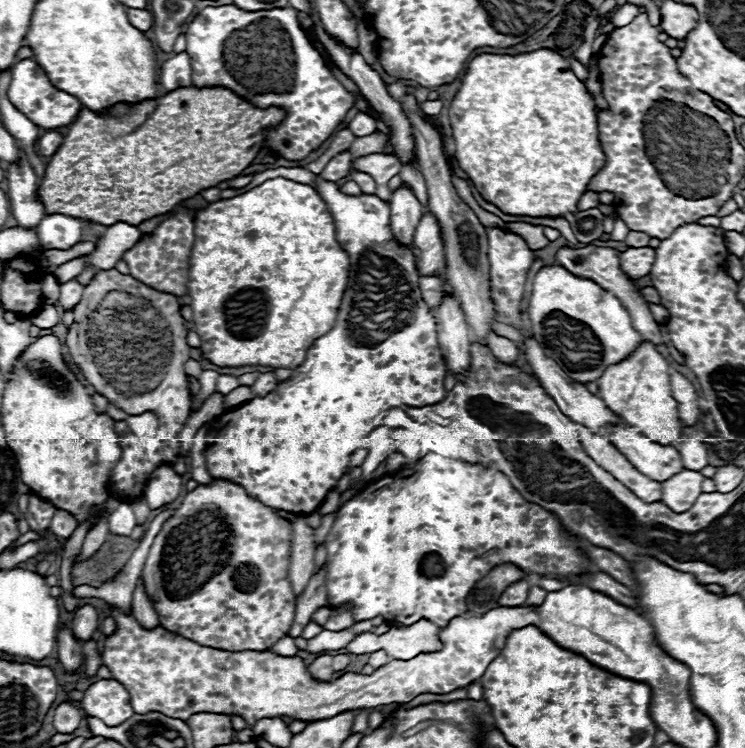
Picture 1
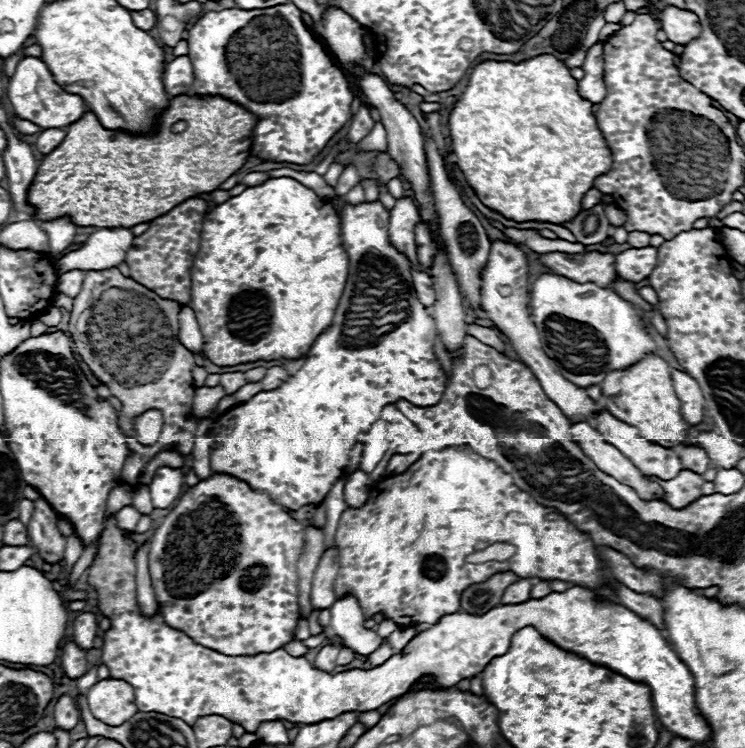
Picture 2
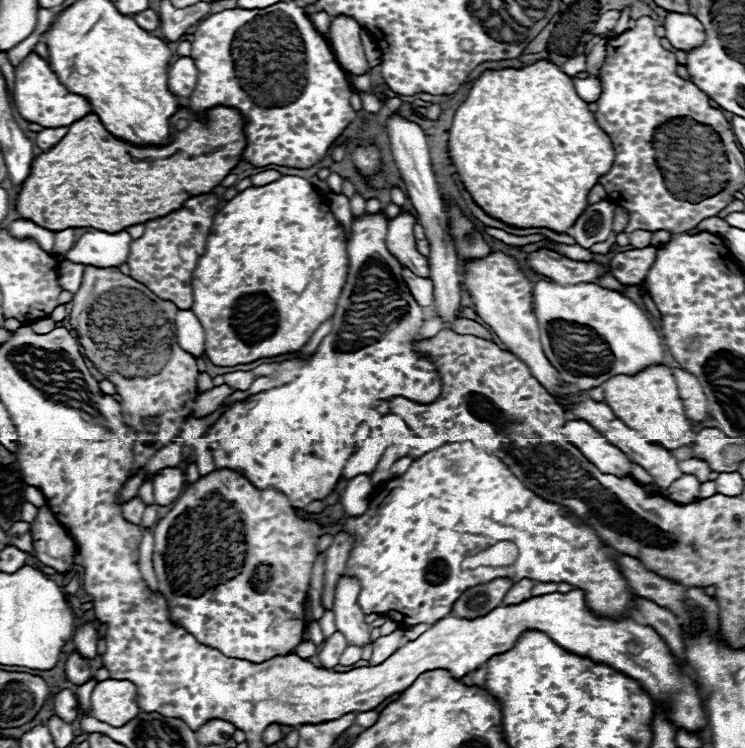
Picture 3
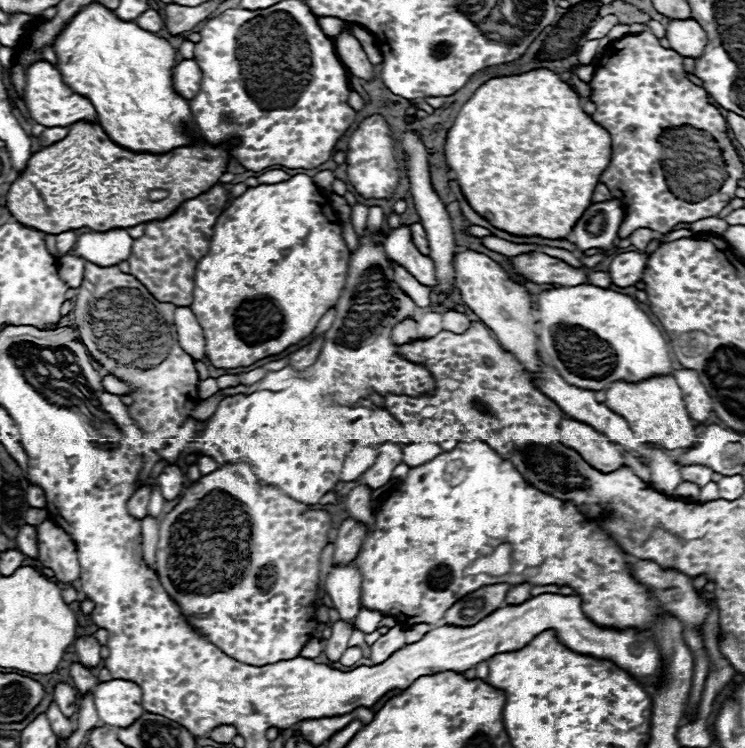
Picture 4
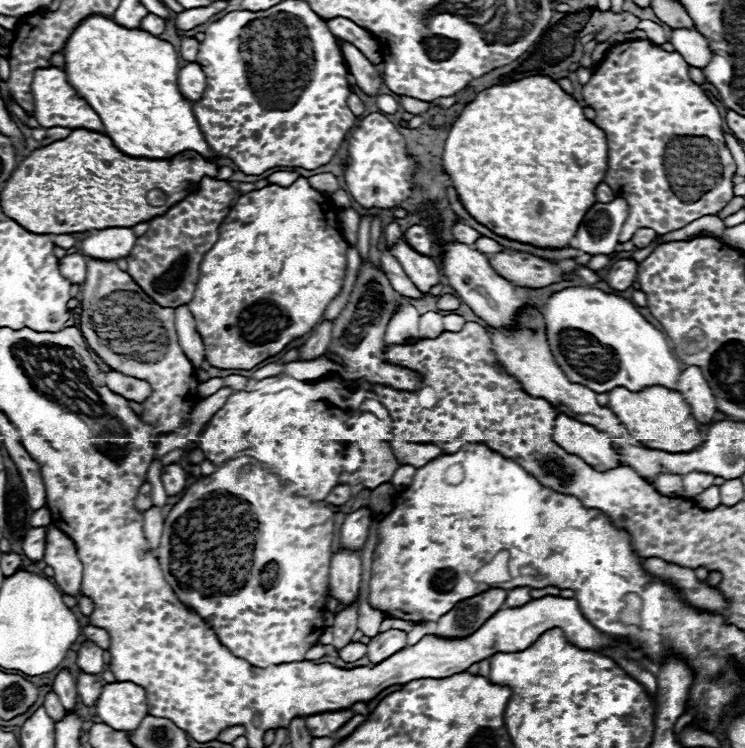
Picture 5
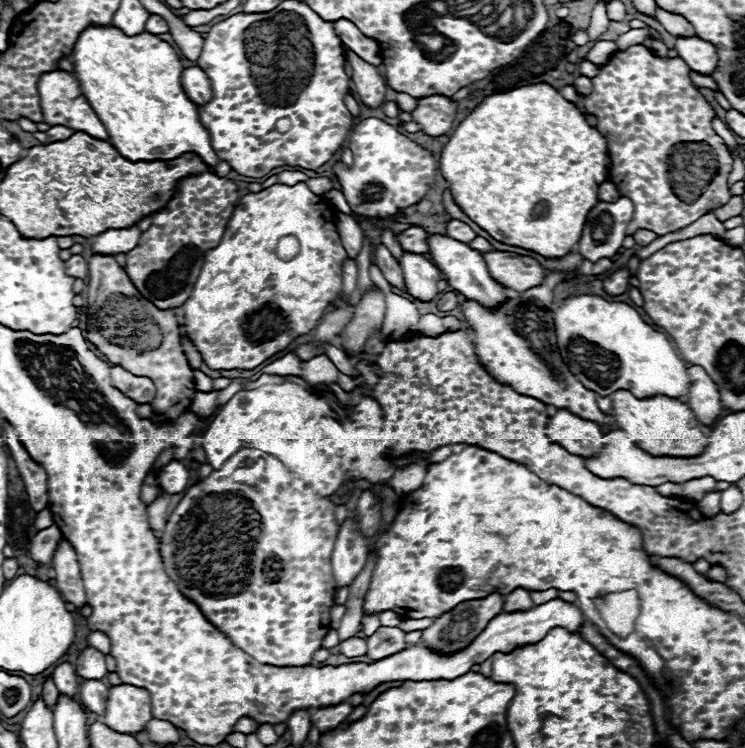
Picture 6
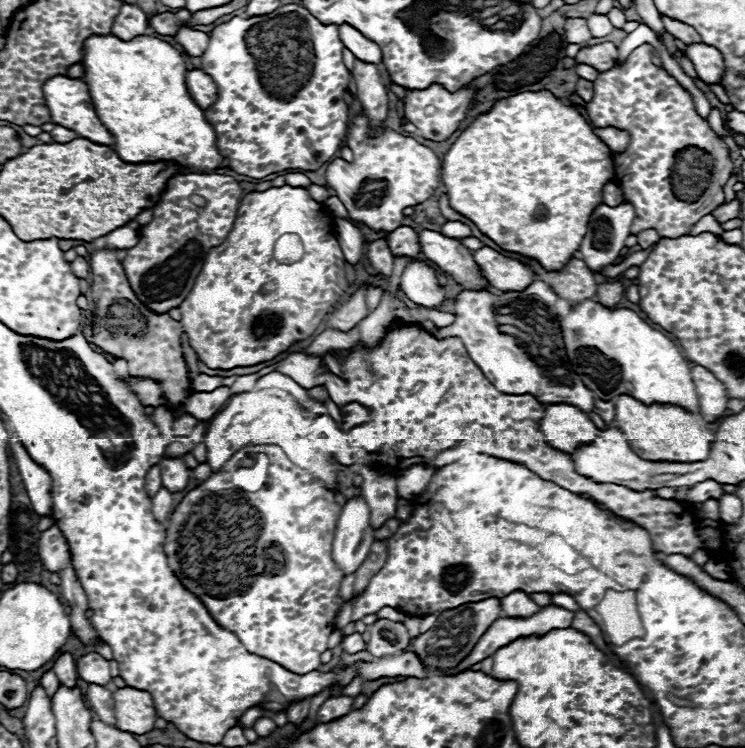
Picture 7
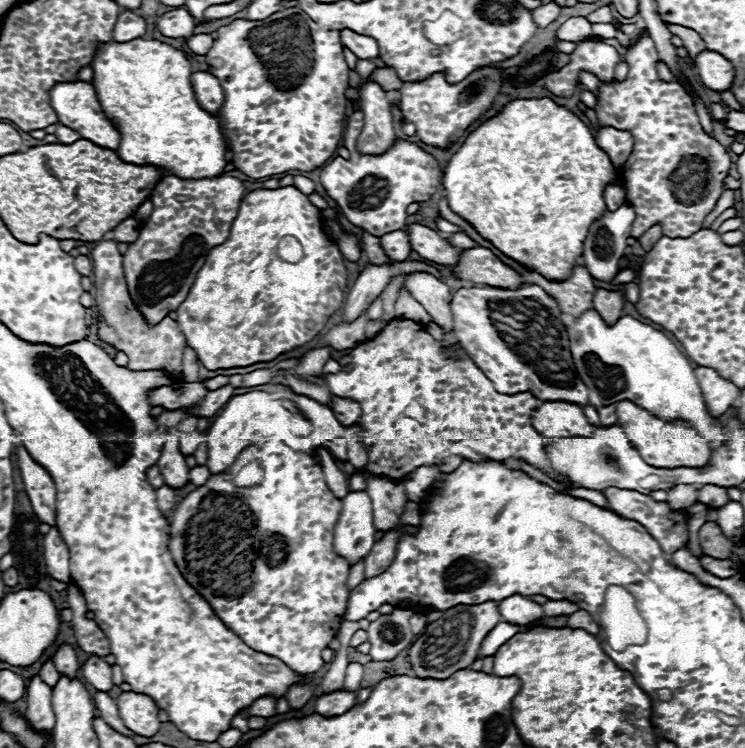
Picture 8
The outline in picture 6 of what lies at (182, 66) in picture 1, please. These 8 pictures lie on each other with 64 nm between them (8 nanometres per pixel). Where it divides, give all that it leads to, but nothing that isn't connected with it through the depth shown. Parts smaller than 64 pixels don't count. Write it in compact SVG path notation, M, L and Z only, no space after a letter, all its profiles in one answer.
M192 66L192 68L186 68L184 70L182 86L184 86L184 92L188 94L188 98L192 98L192 102L196 102L200 106L212 100L212 84L210 84L210 78L198 66Z

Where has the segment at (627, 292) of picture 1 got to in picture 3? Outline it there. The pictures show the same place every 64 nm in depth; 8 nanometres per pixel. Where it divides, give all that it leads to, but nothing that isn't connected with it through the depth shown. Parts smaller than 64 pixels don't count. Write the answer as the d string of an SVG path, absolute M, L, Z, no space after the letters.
M538 250L538 252L528 254L526 268L532 268L542 278L548 278L558 284L596 282L600 274L608 272L596 262L576 262L556 252L550 252L550 250Z

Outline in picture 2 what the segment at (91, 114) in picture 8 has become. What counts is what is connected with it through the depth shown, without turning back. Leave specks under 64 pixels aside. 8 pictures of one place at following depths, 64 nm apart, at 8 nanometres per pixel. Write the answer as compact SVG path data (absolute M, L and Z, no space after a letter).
M26 56L18 62L14 76L10 78L6 86L6 96L20 118L38 124L40 128L66 128L88 112L86 102L76 94L64 92L54 82L54 76L50 74L48 66L40 58L34 58L34 56Z

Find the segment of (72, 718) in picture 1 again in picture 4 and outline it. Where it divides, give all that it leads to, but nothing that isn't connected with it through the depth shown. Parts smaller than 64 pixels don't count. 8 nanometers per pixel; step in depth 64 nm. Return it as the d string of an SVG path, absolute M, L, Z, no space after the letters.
M60 682L54 688L54 700L60 706L62 714L68 716L68 718L72 714L76 714L76 710L78 710L78 698L76 698L76 694L78 694L76 688L72 688L68 682Z

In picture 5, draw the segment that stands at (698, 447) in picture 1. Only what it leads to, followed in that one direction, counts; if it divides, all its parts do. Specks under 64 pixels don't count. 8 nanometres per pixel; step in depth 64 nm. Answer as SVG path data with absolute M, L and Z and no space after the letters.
M686 474L684 476L684 494L694 498L700 492L704 492L706 488L710 488L712 484L714 484L712 474Z

